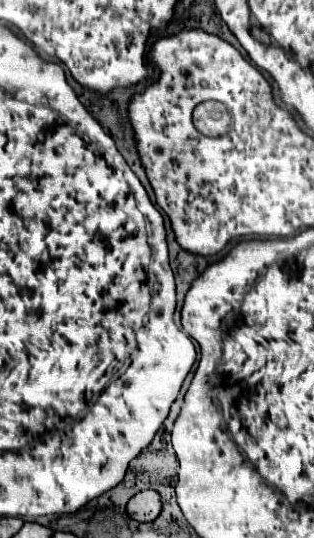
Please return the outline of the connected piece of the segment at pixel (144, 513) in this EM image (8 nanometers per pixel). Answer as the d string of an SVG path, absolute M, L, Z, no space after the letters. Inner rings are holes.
M142 490L126 504L126 512L136 522L154 522L162 510L160 494L154 490Z

